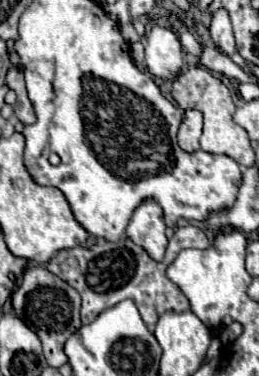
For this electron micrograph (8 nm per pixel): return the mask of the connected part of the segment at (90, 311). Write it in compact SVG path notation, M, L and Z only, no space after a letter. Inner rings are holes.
M187 226L187 228L177 228L175 236L169 240L167 246L167 254L163 262L155 262L149 258L149 254L133 244L129 238L119 240L119 242L107 242L107 240L99 240L91 246L77 246L71 250L61 250L57 252L49 262L47 262L47 270L61 276L67 284L71 284L79 294L81 294L81 322L83 324L91 324L103 310L119 304L121 300L133 300L135 306L139 308L139 314L143 318L143 322L153 328L157 318L167 312L167 310L175 310L175 312L183 312L189 310L189 300L181 294L181 290L167 278L165 270L167 266L175 260L175 256L183 250L183 248L199 248L205 250L209 248L209 238L207 234L197 228L197 226Z

